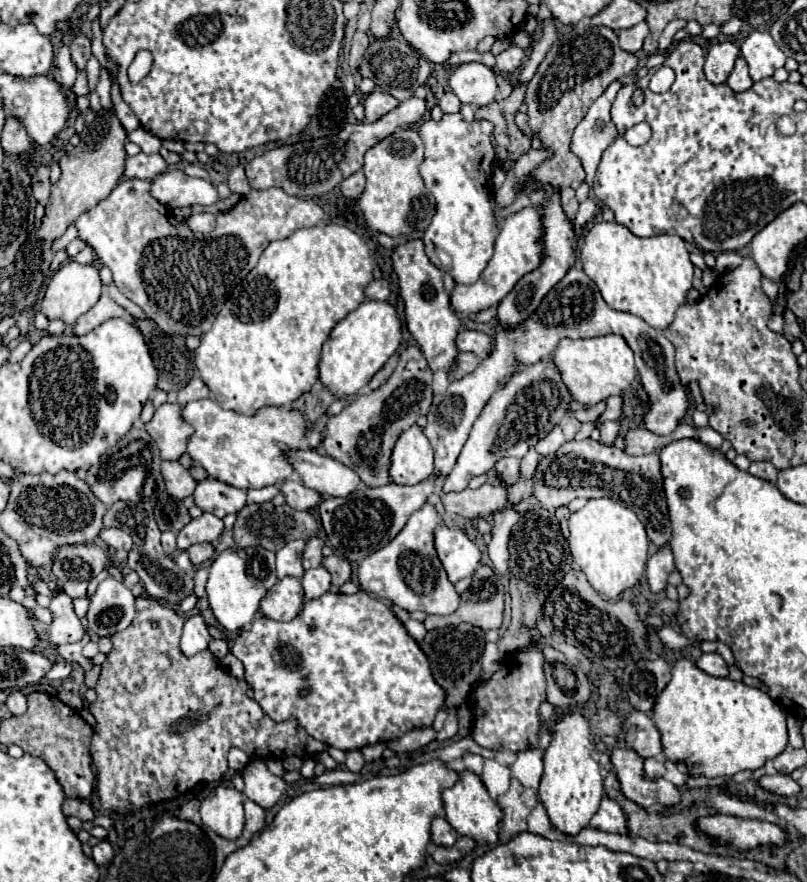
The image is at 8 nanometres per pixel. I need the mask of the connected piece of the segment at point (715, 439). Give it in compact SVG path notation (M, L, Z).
M700 428L698 430L698 440L704 442L706 446L710 446L710 448L720 448L722 442L724 442L722 436L714 428Z

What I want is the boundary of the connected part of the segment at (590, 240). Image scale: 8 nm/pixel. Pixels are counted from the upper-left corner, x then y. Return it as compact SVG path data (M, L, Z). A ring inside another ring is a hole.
M598 222L584 238L580 260L586 276L598 286L612 310L630 312L658 330L670 326L676 308L686 302L686 294L692 288L694 264L680 236L658 234L640 238L618 222Z

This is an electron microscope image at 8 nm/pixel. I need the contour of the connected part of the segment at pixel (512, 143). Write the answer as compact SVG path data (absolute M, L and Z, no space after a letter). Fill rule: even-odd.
M514 84L512 94L504 100L494 100L476 110L476 118L488 118L494 124L494 146L500 162L518 160L530 150L530 138L524 136L516 124L514 114L526 96L526 84Z

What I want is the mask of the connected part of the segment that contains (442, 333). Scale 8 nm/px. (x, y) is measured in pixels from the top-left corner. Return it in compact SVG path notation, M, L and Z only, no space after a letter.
M406 240L402 244L396 244L390 254L390 260L398 276L408 332L418 342L432 370L450 370L458 354L454 340L460 330L460 320L450 308L450 294L456 286L454 278L430 262L430 258L424 252L422 240Z

